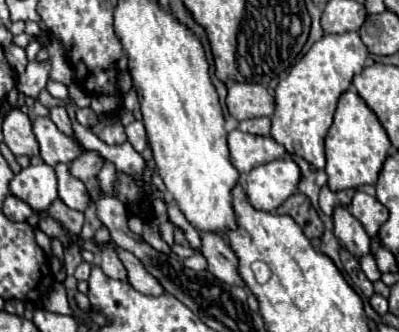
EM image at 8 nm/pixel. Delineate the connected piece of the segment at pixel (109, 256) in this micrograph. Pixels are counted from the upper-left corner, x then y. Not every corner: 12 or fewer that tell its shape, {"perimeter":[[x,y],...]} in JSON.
{"perimeter":[[113,243],[99,255],[99,265],[107,277],[127,281],[127,269],[119,261]]}

